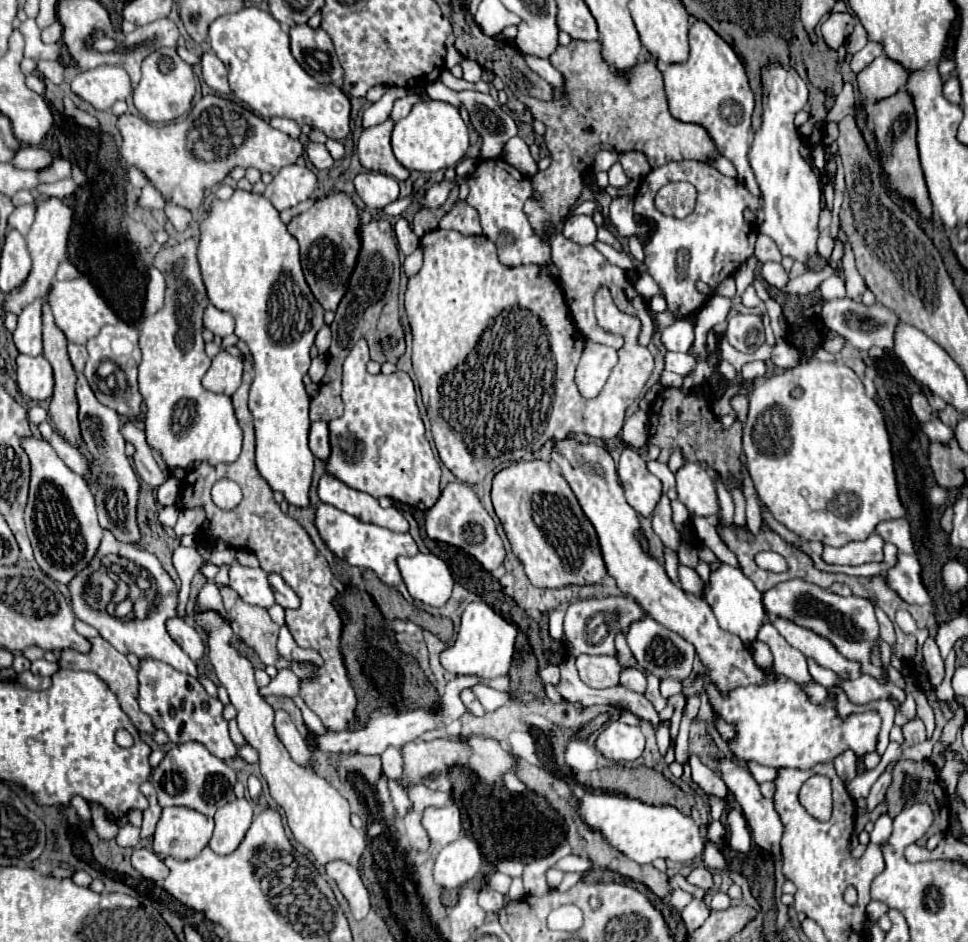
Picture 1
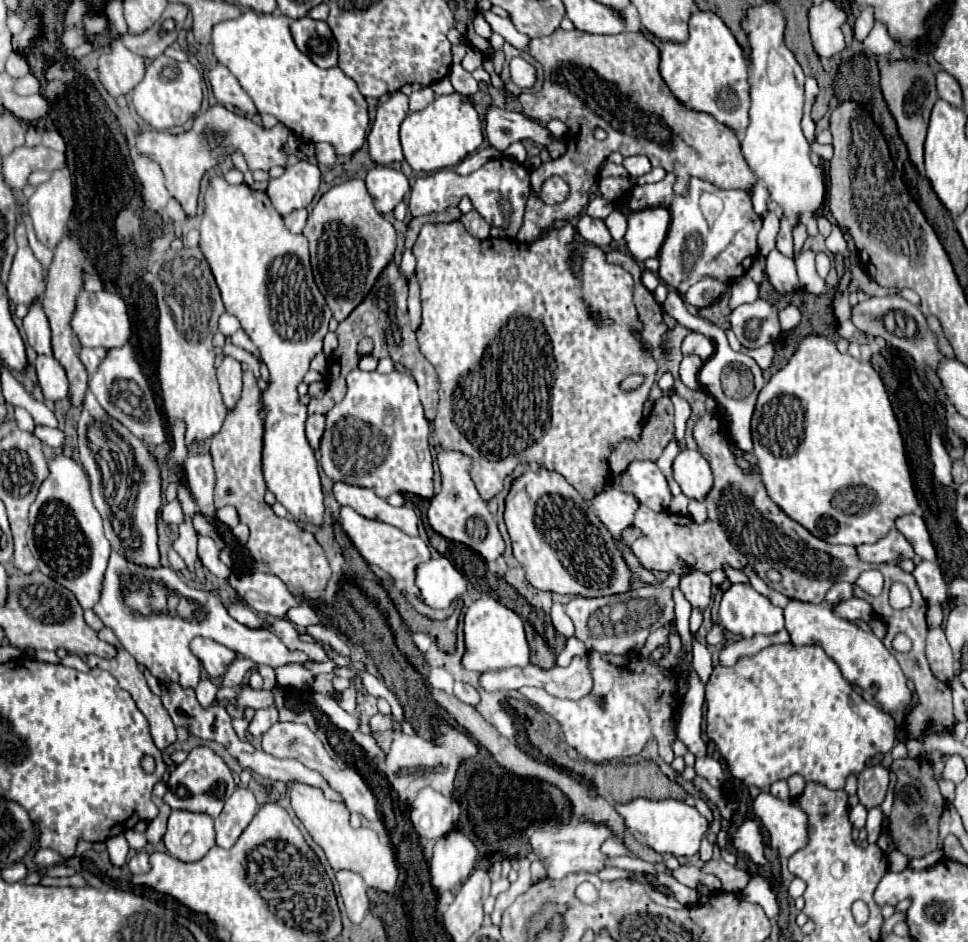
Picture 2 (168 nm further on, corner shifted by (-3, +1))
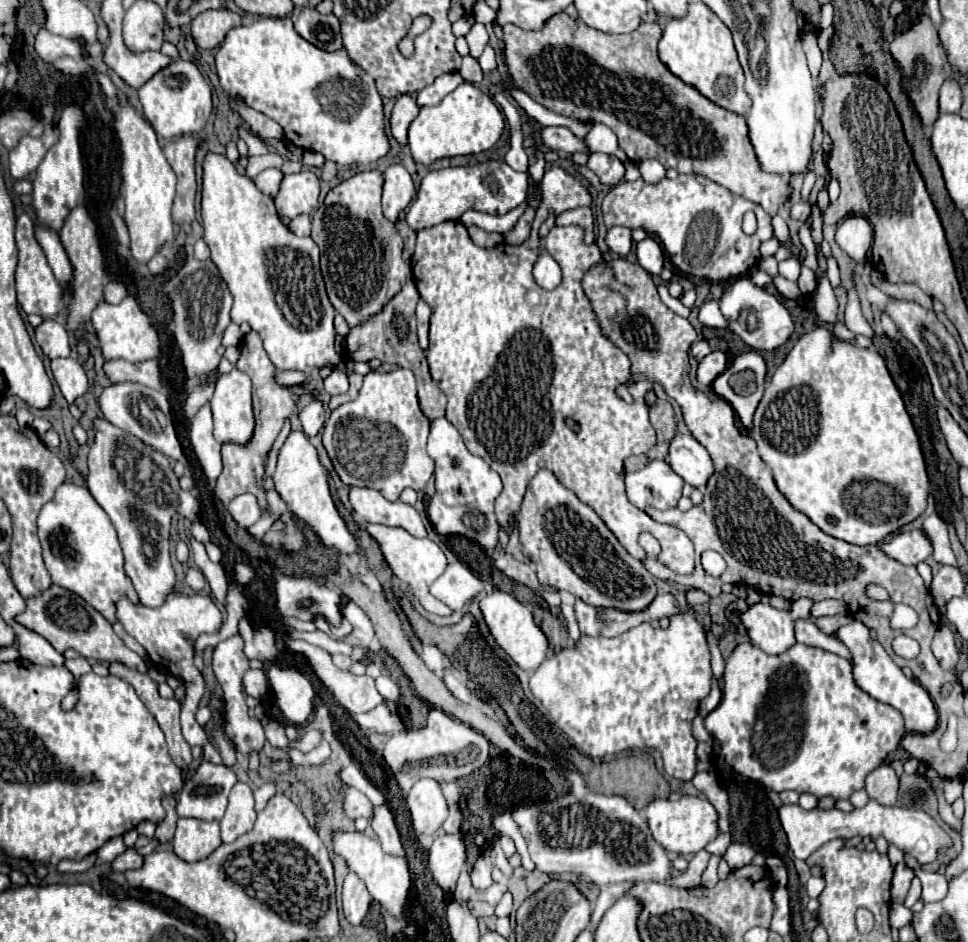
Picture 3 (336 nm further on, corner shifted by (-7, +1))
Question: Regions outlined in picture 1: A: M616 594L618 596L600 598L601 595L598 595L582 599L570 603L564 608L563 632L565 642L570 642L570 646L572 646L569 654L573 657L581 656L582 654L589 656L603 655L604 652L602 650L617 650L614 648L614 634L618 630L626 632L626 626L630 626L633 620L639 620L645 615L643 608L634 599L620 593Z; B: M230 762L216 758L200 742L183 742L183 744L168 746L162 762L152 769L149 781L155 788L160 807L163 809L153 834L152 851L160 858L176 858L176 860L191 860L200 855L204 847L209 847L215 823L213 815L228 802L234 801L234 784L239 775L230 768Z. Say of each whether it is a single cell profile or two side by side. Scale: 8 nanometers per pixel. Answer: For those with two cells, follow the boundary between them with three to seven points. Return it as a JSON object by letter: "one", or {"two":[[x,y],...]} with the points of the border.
{"A":"one","B":{"two":[[162,808],[171,805],[183,805],[212,817]]}}

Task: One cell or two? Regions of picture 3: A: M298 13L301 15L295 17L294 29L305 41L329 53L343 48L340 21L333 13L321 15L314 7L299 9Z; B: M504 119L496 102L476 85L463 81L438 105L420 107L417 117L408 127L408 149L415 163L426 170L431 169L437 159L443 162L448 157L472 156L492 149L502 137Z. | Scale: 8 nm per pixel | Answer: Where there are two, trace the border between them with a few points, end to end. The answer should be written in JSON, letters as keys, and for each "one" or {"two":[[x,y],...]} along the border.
{"A":"one","B":"one"}

